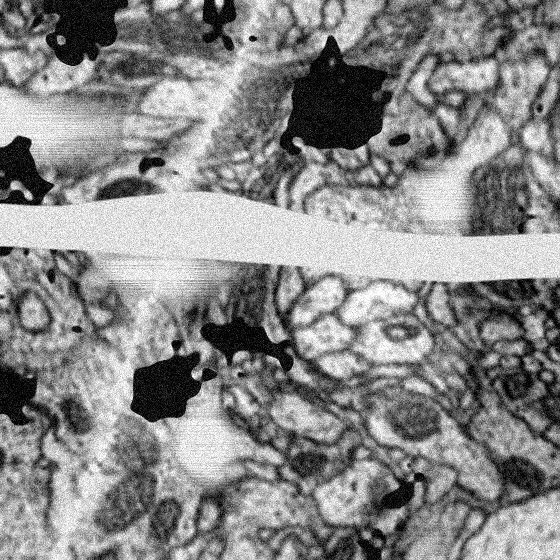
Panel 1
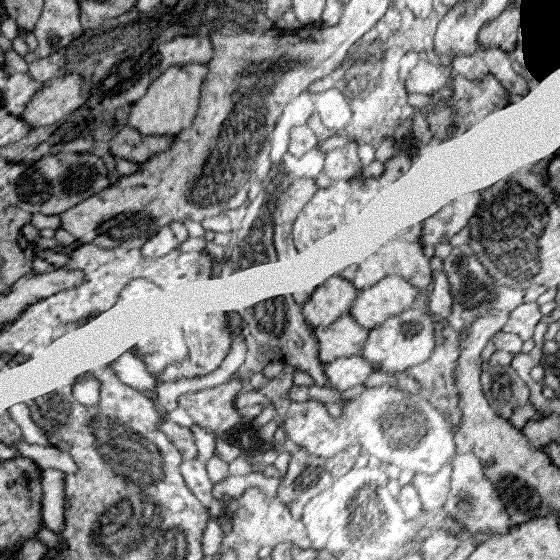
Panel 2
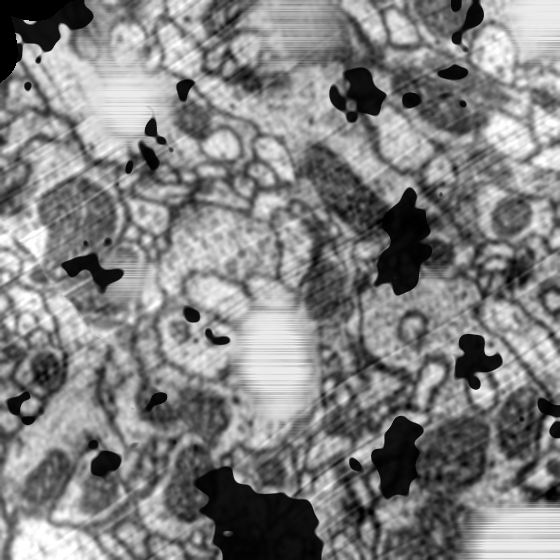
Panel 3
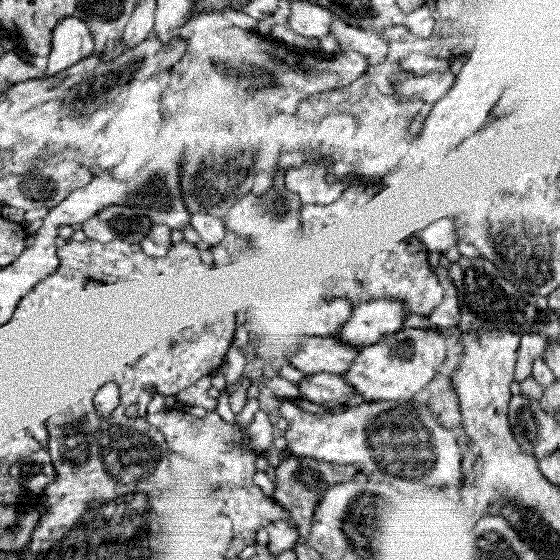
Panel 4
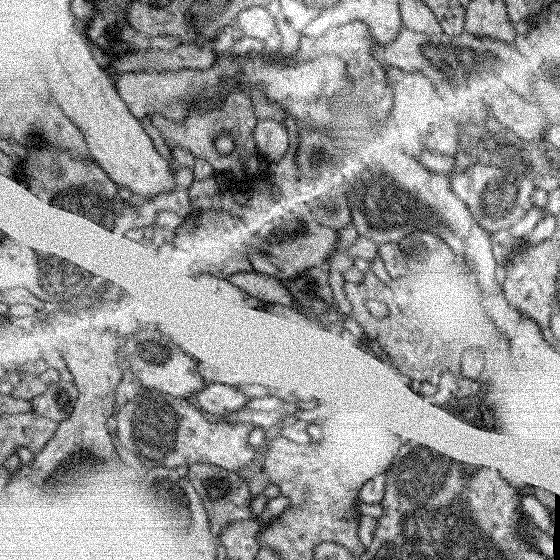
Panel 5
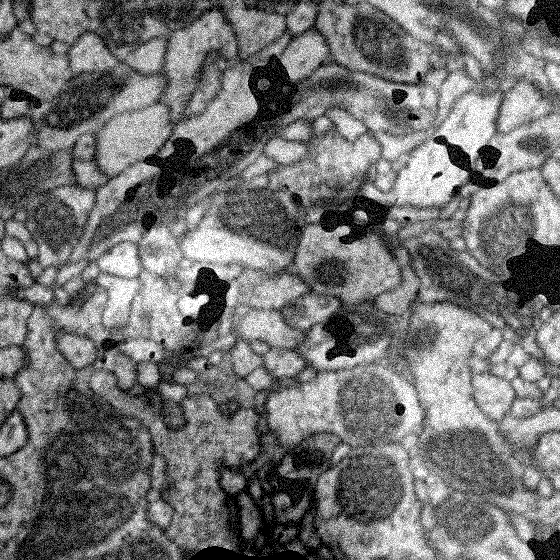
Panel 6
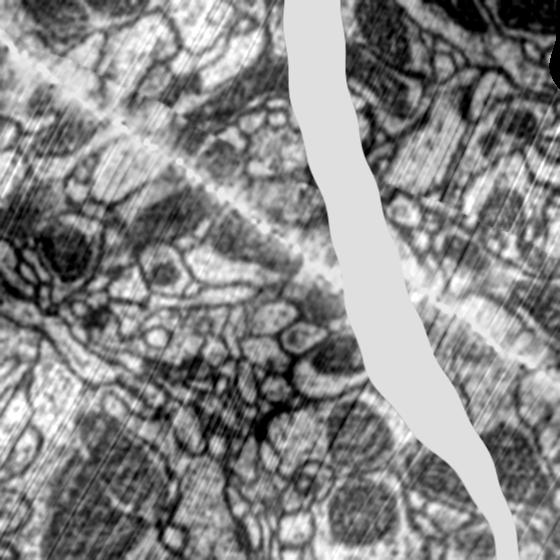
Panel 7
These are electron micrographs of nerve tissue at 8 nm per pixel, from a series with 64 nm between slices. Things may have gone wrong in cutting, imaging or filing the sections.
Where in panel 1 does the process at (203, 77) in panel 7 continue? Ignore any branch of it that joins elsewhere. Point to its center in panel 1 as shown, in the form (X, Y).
(307, 10)

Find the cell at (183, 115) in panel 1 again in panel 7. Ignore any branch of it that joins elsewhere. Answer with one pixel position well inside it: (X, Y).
(122, 169)

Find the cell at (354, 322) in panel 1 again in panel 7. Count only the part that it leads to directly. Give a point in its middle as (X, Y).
(303, 337)

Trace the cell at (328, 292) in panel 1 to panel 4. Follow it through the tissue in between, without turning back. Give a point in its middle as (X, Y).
(324, 320)

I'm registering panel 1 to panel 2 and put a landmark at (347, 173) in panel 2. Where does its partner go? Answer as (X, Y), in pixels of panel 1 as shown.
(362, 176)

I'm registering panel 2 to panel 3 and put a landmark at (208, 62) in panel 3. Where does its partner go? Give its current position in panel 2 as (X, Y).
(346, 15)

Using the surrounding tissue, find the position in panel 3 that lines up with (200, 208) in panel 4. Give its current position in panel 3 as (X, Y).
(376, 234)

